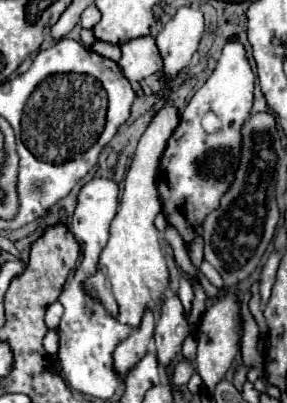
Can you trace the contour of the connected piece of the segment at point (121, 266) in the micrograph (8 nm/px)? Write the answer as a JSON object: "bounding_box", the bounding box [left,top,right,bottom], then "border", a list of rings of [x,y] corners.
{"bounding_box":[83,101,179,327],"border":[[[173,101],[155,113],[143,137],[139,139],[135,157],[125,177],[125,191],[121,195],[119,211],[111,223],[111,237],[99,257],[97,271],[85,279],[83,289],[101,303],[107,313],[119,323],[137,327],[141,323],[145,309],[155,309],[155,299],[161,303],[165,297],[165,287],[169,283],[169,273],[165,257],[159,247],[159,231],[155,229],[155,217],[161,213],[161,199],[157,193],[157,169],[161,155],[165,151],[167,139],[179,125],[179,111]]]}

